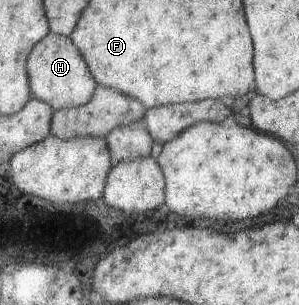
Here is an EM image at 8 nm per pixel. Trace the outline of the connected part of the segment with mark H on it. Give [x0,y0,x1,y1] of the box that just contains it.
[25,31,97,111]

